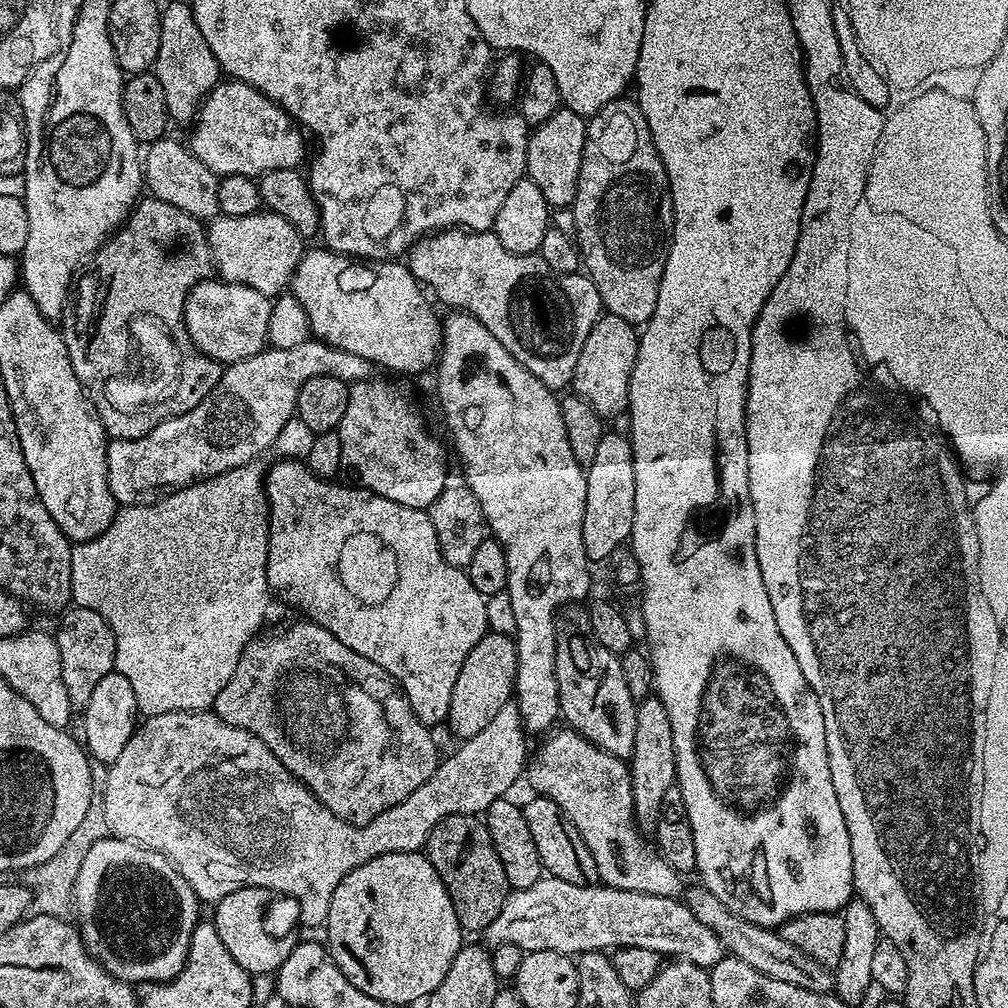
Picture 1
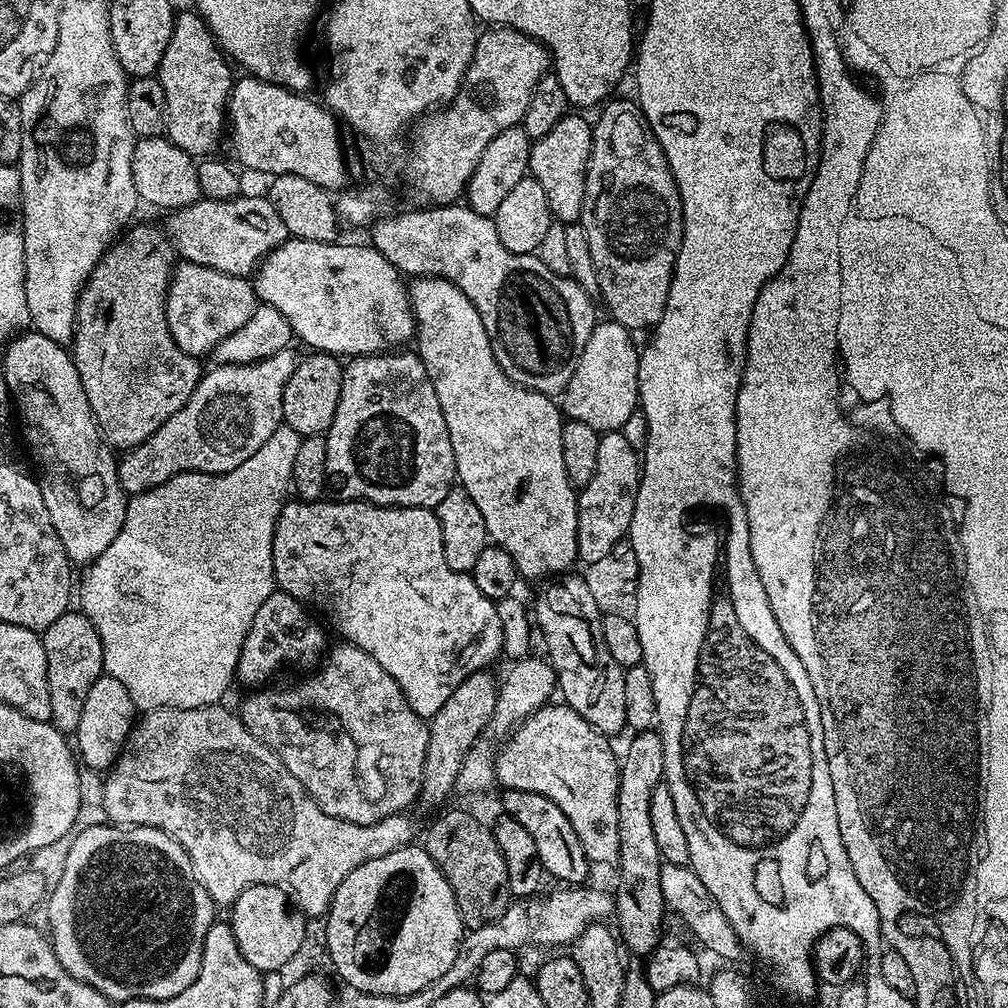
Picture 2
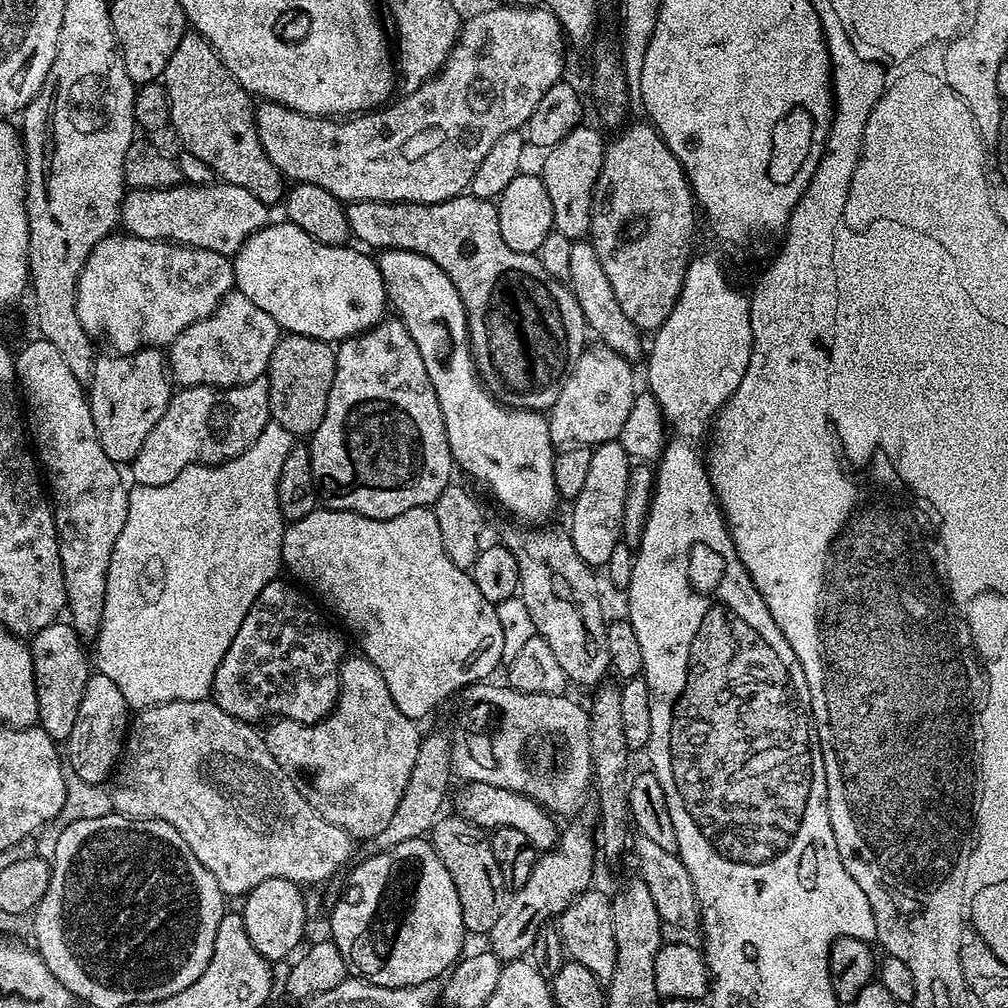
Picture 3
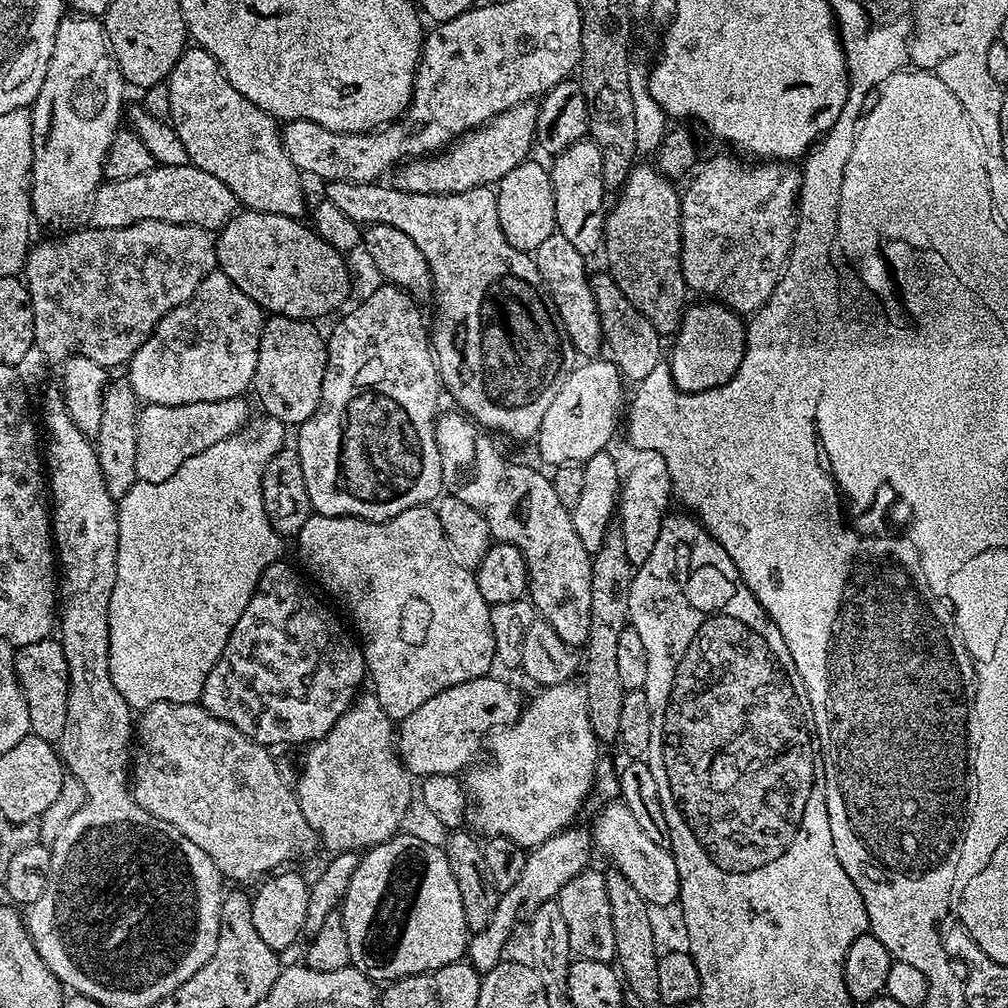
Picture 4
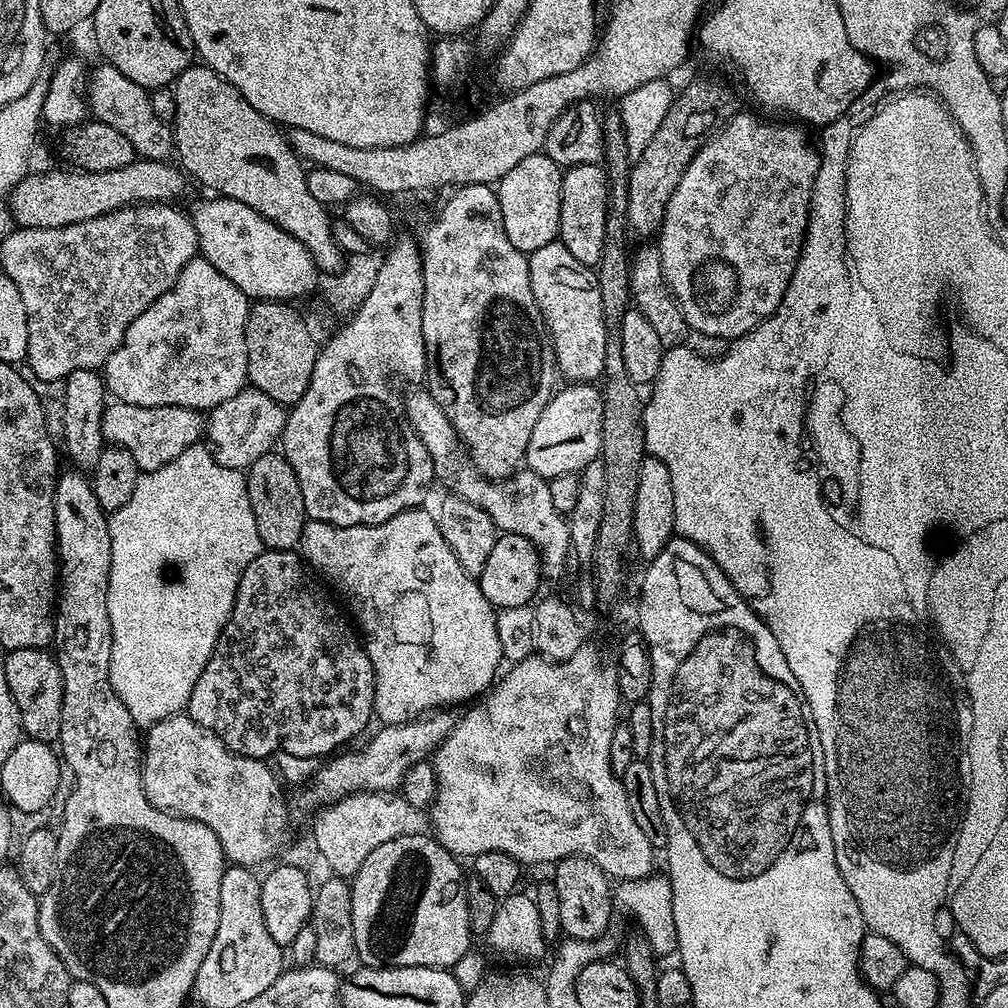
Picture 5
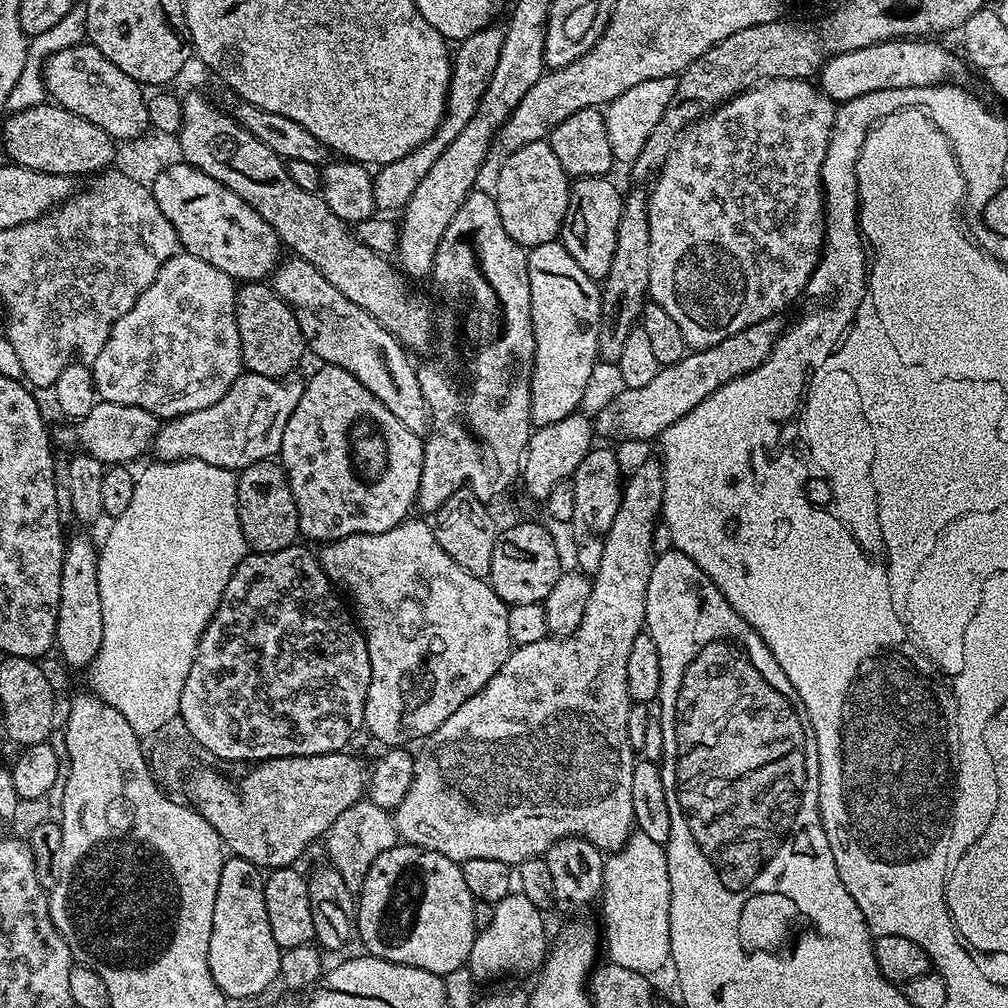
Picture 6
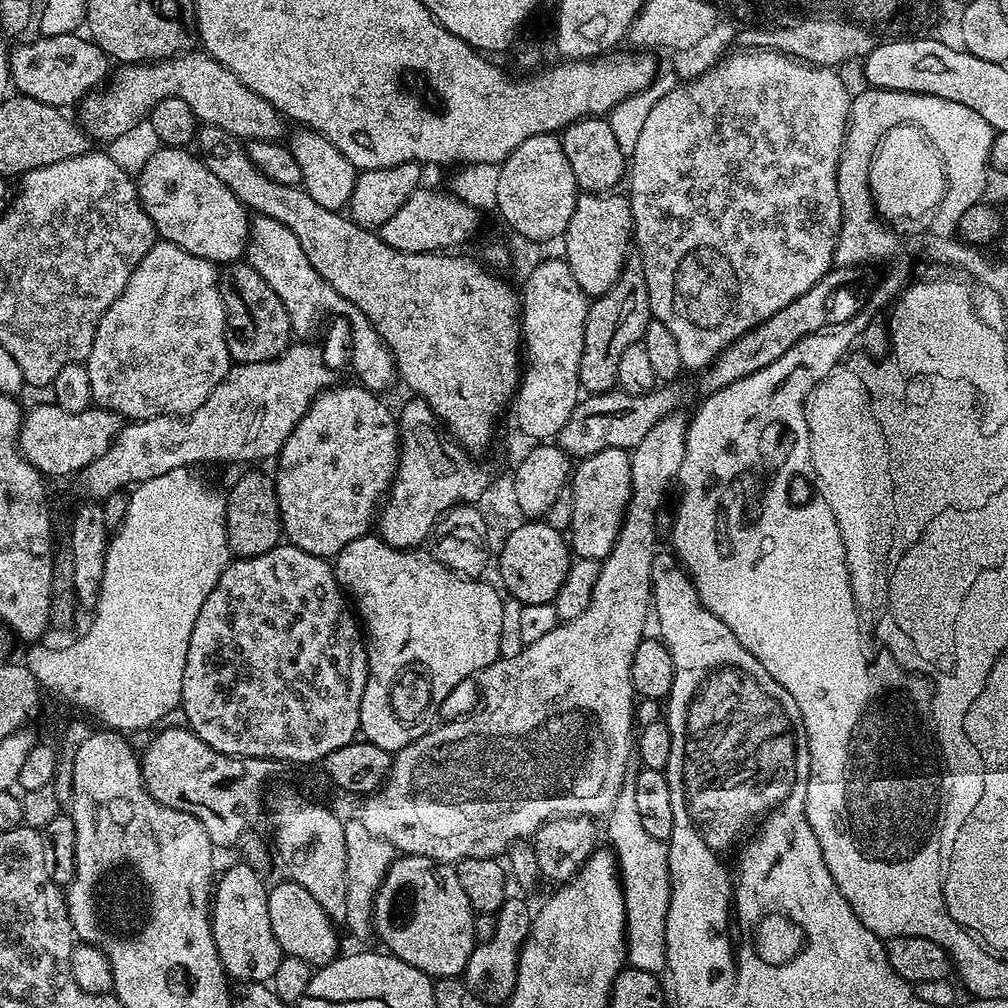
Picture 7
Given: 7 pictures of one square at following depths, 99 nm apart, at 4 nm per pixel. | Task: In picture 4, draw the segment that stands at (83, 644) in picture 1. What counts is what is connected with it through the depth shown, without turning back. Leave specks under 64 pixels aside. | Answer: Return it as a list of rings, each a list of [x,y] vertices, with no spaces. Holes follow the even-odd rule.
[[[59,639],[30,642],[30,646],[16,648],[15,653],[16,681],[20,683],[20,689],[26,698],[26,710],[30,710],[31,735],[49,742],[59,741],[66,730],[68,705],[68,666]]]

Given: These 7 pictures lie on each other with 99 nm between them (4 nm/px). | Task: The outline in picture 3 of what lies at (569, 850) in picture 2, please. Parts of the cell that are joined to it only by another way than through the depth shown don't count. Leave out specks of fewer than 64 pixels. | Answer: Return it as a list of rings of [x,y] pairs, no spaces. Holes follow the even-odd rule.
[[[468,782],[463,787],[464,789],[460,792],[459,815],[485,830],[498,828],[522,830],[522,834],[526,834],[526,838],[530,838],[530,842],[540,854],[546,853],[556,846],[561,833],[561,829],[558,826],[556,828],[557,817],[549,812],[540,801],[533,800],[531,795],[506,790],[502,786],[490,786],[486,782],[477,784]]]

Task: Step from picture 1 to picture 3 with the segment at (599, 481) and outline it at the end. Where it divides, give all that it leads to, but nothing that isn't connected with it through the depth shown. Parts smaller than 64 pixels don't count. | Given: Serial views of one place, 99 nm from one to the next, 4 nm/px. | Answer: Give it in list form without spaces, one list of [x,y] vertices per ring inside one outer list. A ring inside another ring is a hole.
[[[619,439],[608,440],[592,448],[590,471],[586,473],[586,482],[582,485],[582,494],[571,501],[572,521],[566,525],[566,531],[574,542],[574,550],[582,562],[598,570],[610,562],[610,554],[622,542],[622,516],[625,513],[625,499],[633,461],[628,451],[620,444]]]

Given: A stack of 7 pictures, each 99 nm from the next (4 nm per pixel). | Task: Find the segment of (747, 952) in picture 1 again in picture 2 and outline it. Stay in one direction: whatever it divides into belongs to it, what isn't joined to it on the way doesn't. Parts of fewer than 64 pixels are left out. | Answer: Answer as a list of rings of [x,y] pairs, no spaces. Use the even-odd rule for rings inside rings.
[[[661,863],[660,885],[662,886],[662,898],[664,907],[669,913],[672,912],[696,935],[696,940],[700,944],[705,944],[712,952],[717,952],[724,959],[724,962],[736,962],[742,953],[742,945],[736,939],[734,930],[730,922],[726,922],[726,916],[722,914],[722,906],[714,902],[710,890],[702,886],[702,878],[692,871],[688,864]]]

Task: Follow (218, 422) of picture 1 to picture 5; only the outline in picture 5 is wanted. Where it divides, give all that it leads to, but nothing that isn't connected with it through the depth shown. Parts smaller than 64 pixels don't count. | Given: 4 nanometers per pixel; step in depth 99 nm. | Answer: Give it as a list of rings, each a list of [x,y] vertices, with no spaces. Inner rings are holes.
[[[112,402],[105,407],[102,434],[109,445],[125,448],[134,458],[141,473],[153,472],[166,462],[178,458],[182,450],[201,443],[206,432],[206,420],[195,408],[182,406],[134,406]]]

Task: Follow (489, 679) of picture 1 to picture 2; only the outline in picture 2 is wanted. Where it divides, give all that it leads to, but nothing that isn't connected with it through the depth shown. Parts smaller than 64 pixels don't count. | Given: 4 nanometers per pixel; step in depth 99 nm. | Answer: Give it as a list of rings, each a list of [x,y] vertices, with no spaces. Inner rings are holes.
[[[481,670],[468,675],[446,698],[445,705],[429,719],[426,761],[423,762],[423,774],[418,781],[418,798],[422,804],[438,806],[453,788],[455,790],[467,752],[487,729],[498,691],[495,679],[492,680],[489,674],[489,671]]]

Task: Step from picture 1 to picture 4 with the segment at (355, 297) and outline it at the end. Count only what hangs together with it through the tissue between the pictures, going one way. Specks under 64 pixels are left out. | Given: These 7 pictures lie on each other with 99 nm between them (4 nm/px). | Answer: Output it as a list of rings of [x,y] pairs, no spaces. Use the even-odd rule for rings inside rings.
[[[251,210],[237,211],[236,215],[219,229],[216,236],[216,262],[219,271],[226,274],[226,278],[230,278],[230,282],[234,282],[234,286],[238,286],[238,290],[242,290],[242,294],[246,294],[246,298],[250,298],[265,313],[273,316],[285,316],[286,318],[294,318],[295,320],[319,321],[319,316],[328,316],[335,308],[343,309],[345,307],[344,299],[348,296],[348,264],[343,255],[334,250],[334,246],[330,246],[326,242],[322,242],[322,238],[316,232],[313,232],[307,223],[301,222],[295,216],[283,216],[282,214],[266,214],[265,212],[254,212]]]

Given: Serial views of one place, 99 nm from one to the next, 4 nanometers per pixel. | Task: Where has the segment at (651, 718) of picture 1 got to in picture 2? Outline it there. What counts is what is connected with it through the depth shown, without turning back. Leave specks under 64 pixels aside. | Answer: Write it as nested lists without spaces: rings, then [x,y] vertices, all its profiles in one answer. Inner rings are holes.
[[[659,731],[637,732],[620,760],[618,782],[618,846],[620,881],[614,891],[614,921],[623,947],[641,958],[647,957],[661,943],[660,927],[666,909],[660,885],[660,851],[650,827],[650,794],[664,779],[664,751]]]

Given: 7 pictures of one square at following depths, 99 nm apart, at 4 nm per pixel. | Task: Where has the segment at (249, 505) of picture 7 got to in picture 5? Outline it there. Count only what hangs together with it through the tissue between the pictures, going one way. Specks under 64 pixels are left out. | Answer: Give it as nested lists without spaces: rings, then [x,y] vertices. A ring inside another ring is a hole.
[[[273,450],[262,454],[262,458],[258,458],[258,462],[254,462],[246,469],[246,479],[250,494],[250,510],[254,510],[254,522],[258,522],[258,538],[262,538],[265,549],[274,552],[295,549],[302,538],[306,517],[302,502],[302,486],[298,486],[298,474],[294,474],[294,466],[290,466],[283,451]]]

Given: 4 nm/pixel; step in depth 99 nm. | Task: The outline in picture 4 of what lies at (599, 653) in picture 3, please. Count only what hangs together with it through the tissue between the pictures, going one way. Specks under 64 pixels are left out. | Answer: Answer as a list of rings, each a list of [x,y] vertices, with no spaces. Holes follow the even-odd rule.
[[[451,410],[441,411],[436,418],[436,441],[438,454],[442,454],[443,491],[447,495],[466,502],[466,506],[478,510],[482,518],[486,518],[486,526],[490,530],[493,541],[510,546],[518,546],[528,571],[528,591],[532,604],[536,607],[539,619],[545,620],[558,633],[562,642],[573,646],[584,646],[590,634],[590,596],[591,566],[593,557],[582,546],[582,538],[578,538],[578,530],[574,530],[572,513],[562,506],[558,493],[555,492],[551,479],[543,476],[536,468],[528,464],[507,464],[500,457],[496,444],[487,431],[481,430],[463,412]]]

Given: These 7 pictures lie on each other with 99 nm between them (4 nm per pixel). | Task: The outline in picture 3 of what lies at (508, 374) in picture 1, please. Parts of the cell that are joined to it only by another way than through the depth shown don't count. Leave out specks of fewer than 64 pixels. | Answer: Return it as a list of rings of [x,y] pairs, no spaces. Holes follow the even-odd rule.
[[[385,248],[375,257],[378,270],[384,279],[388,304],[396,307],[395,315],[406,326],[410,338],[426,362],[426,374],[430,374],[430,386],[438,394],[438,406],[442,410],[442,422],[446,426],[446,438],[450,442],[453,461],[460,464],[480,483],[496,495],[496,500],[513,516],[513,521],[528,526],[540,526],[558,505],[554,482],[554,445],[550,438],[548,417],[544,412],[530,412],[526,408],[509,408],[500,403],[487,388],[476,370],[472,359],[472,346],[468,342],[468,315],[460,297],[460,291],[450,282],[446,270],[430,258],[414,250]]]

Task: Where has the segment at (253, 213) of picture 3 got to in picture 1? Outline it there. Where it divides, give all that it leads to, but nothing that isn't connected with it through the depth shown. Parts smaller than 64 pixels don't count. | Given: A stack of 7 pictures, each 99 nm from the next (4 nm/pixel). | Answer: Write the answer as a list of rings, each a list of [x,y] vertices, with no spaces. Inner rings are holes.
[[[267,210],[245,216],[221,214],[207,225],[206,235],[208,251],[212,254],[212,262],[219,279],[229,284],[250,286],[250,290],[258,290],[258,294],[269,298],[281,295],[291,285],[292,275],[296,272],[296,267],[300,265],[300,260],[306,251],[305,237],[300,236],[298,230],[294,230],[294,226],[286,222],[286,218]]]

